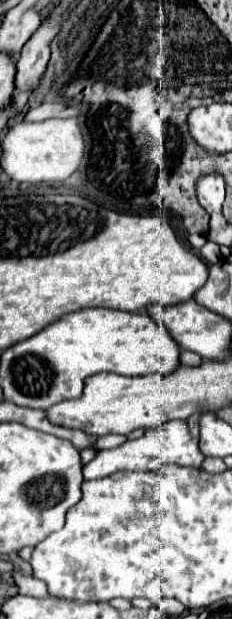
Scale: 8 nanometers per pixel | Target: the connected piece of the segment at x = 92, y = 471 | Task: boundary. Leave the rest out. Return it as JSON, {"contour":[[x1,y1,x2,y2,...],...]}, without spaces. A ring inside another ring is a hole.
{"contour":[[172,420,166,422,158,428,146,430,142,438,136,440,126,440,122,446,110,448,110,450,100,450,96,452,94,460,82,466,84,480,96,480,96,478,106,478,114,472,120,470,158,470,164,464,180,464,180,466,190,466,190,468,200,468,204,462,204,454,200,454,198,438,194,438,188,430,188,424,184,420],[168,432,168,434,166,434]]}

